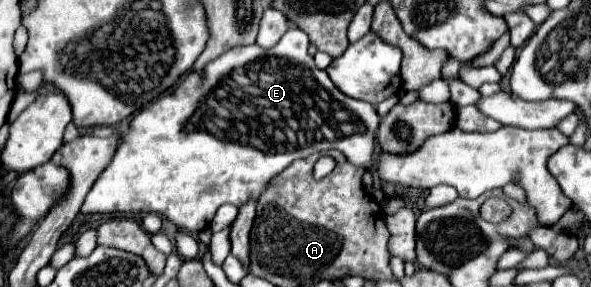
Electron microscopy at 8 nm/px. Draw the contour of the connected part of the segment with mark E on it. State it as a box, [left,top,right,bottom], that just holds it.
[81,27,379,233]

